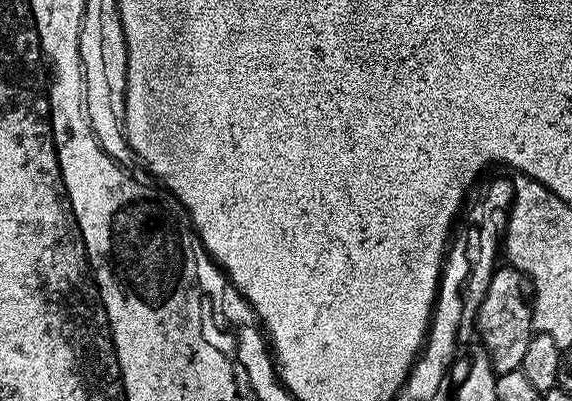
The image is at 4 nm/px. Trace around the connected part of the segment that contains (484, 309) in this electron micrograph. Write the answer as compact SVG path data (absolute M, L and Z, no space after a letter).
M498 267L488 283L486 297L480 303L476 328L482 332L480 344L486 349L495 374L517 373L524 363L524 350L528 347L534 328L531 305L532 286L525 275L513 267Z

